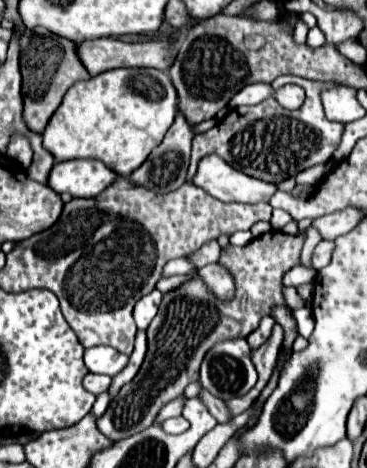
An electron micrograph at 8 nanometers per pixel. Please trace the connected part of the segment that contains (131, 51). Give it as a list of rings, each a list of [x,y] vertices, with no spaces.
[[[95,38],[85,40],[77,44],[77,56],[81,58],[81,64],[89,70],[91,76],[97,76],[101,72],[113,70],[113,68],[157,68],[167,70],[173,64],[175,48],[167,42],[143,42],[143,44],[127,44],[117,38]]]

